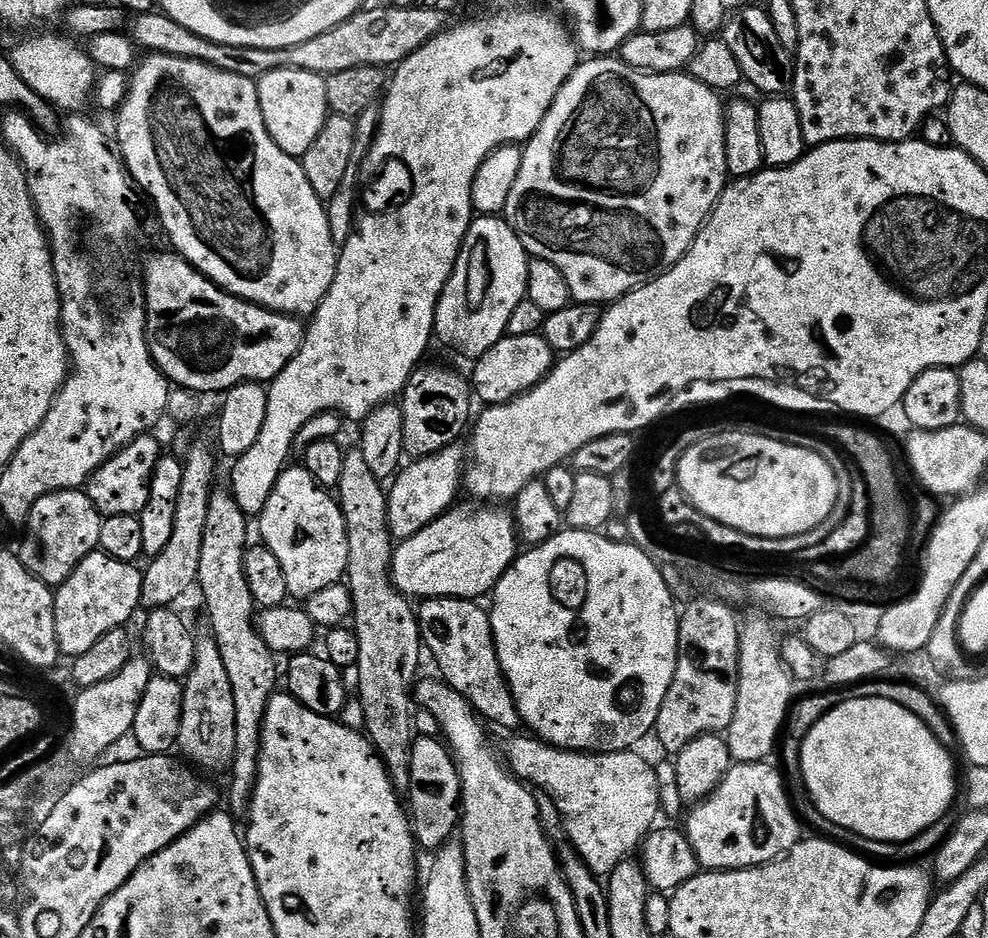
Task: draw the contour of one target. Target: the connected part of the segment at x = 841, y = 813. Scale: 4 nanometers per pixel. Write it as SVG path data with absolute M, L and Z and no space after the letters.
M844 698L838 706L834 706L834 710L830 710L830 714L826 714L826 718L818 722L818 726L814 726L814 730L810 730L810 734L806 734L800 747L799 779L804 780L804 788L812 799L809 800L811 807L818 809L828 819L829 825L844 828L852 836L861 836L867 840L877 840L883 844L907 845L908 841L915 840L930 826L934 826L951 813L948 811L956 800L956 768L952 765L952 759L954 759L953 753L946 751L942 742L938 742L932 731L918 717L910 714L910 710L898 706L895 698L858 698L857 700Z

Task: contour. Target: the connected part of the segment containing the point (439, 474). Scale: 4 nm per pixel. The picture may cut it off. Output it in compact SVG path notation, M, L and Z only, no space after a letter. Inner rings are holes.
M454 443L449 448L443 448L441 452L433 456L422 456L413 459L411 461L412 465L409 468L407 465L391 481L386 495L388 497L388 529L392 531L393 541L399 542L418 534L418 530L430 526L430 522L434 522L438 517L443 516L457 503L456 495L459 494L460 488L462 492L462 481L466 476L466 452L465 449L463 452L460 447L459 443Z

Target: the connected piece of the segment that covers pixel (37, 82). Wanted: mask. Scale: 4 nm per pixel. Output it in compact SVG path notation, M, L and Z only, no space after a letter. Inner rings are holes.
M67 35L48 36L45 40L17 43L10 59L19 76L35 93L50 101L59 111L78 114L84 110L97 85L98 69L83 47Z

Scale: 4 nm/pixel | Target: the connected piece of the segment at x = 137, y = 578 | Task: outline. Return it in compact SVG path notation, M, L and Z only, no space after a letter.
M99 550L91 552L54 592L54 626L61 653L68 658L86 654L102 634L125 627L141 607L143 576L136 564L118 562Z

